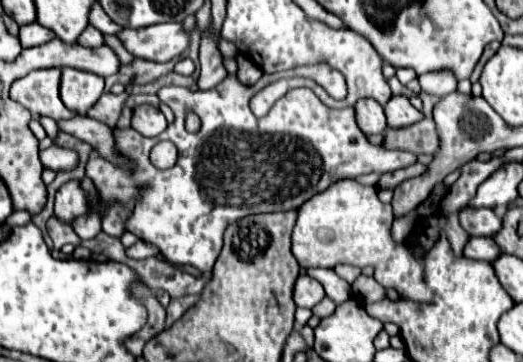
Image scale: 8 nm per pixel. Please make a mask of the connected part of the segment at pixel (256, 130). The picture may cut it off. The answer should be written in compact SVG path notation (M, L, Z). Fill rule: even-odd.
M326 63L262 75L250 87L242 85L234 73L228 73L224 81L208 91L190 93L186 87L158 89L158 99L176 115L176 121L170 123L166 131L148 139L134 129L114 127L114 149L128 161L124 167L100 157L100 153L92 149L86 163L86 177L94 181L100 203L104 207L114 203L124 205L140 193L142 185L148 185L150 189L144 191L142 199L126 219L126 231L156 245L168 261L188 263L206 273L212 271L222 249L224 229L232 221L238 221L248 213L298 209L338 179L388 173L416 163L416 155L408 151L384 149L368 143L354 121L354 107L330 109L310 89L294 89L278 99L266 117L254 117L248 107L250 97L280 77L296 75L314 79L334 99L346 97L342 73ZM188 109L194 109L202 119L198 133L188 133L184 129L184 115ZM166 139L178 147L178 161L172 169L160 171L150 163L148 153L150 147Z

